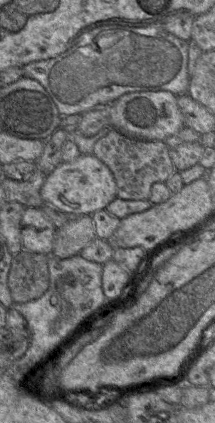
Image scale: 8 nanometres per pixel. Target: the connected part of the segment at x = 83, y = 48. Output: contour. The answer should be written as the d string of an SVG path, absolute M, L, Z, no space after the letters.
M103 22L107 25L105 26L94 26L91 29L83 32L73 45L66 50L64 53L47 60L35 61L29 63L23 67L25 77L32 78L37 80L49 93L53 99L57 109L61 115L69 116L73 114L83 114L87 110L97 106L103 105L106 103L112 103L127 93L133 92L144 92L144 91L170 91L176 96L188 94L189 85L190 85L190 76L188 73L188 50L189 50L189 41L180 39L175 35L168 32L163 25L161 26L134 26L128 25L124 22Z

